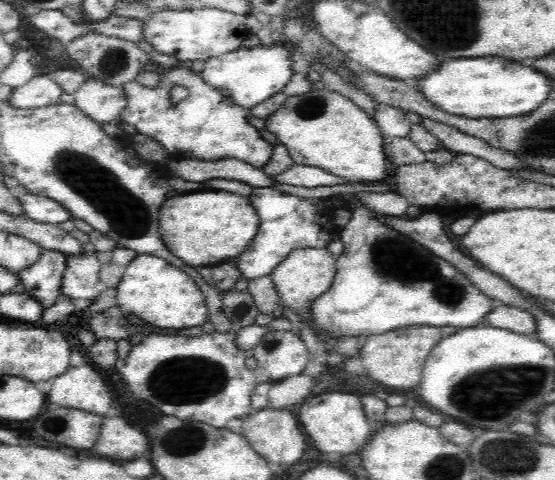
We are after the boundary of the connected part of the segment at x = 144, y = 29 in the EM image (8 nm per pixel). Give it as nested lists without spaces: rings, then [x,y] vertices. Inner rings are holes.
[[[200,7],[190,10],[158,9],[139,18],[141,39],[156,54],[171,56],[177,62],[202,62],[236,50],[249,36],[247,17],[214,7]]]

